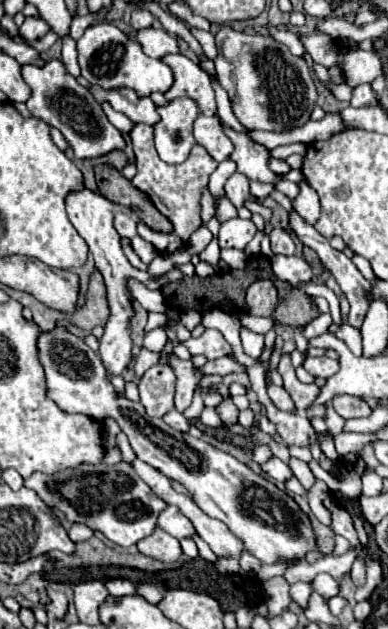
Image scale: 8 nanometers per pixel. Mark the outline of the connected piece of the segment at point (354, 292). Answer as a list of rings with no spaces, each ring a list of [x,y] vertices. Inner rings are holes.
[[[292,212],[292,214],[290,214],[290,230],[294,230],[294,234],[302,240],[302,244],[304,244],[304,246],[310,246],[310,248],[320,256],[320,260],[322,260],[324,268],[326,268],[326,270],[330,270],[330,274],[336,278],[336,282],[340,284],[342,292],[346,294],[346,298],[348,298],[348,302],[350,302],[348,322],[357,329],[361,328],[366,312],[368,312],[368,308],[370,308],[370,302],[372,302],[372,292],[370,292],[370,290],[372,290],[372,282],[370,282],[370,280],[366,280],[366,278],[358,272],[358,268],[352,264],[352,260],[350,260],[350,258],[346,258],[342,252],[334,250],[334,248],[328,244],[328,240],[326,240],[322,234],[318,234],[314,226],[306,224],[306,222],[296,214],[296,212]]]

